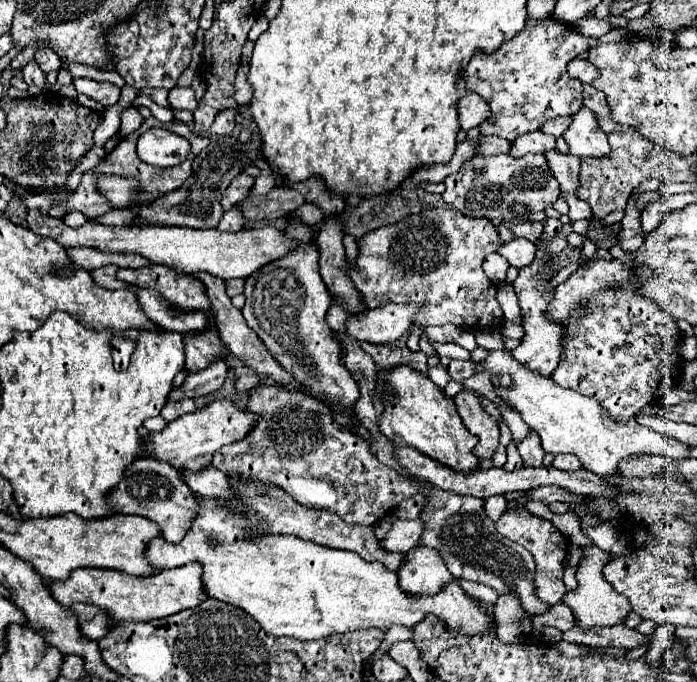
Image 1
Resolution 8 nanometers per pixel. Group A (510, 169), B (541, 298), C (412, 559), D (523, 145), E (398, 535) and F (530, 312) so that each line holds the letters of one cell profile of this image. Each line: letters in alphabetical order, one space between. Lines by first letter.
A
B F
C
D
E

